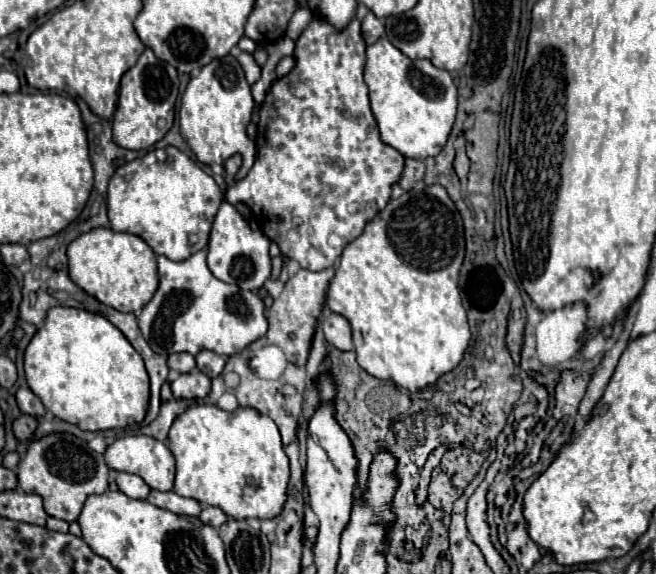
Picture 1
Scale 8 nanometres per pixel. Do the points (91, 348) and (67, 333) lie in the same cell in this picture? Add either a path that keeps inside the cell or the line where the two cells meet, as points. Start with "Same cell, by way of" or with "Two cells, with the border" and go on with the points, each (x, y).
Same cell, by way of (80, 336)

